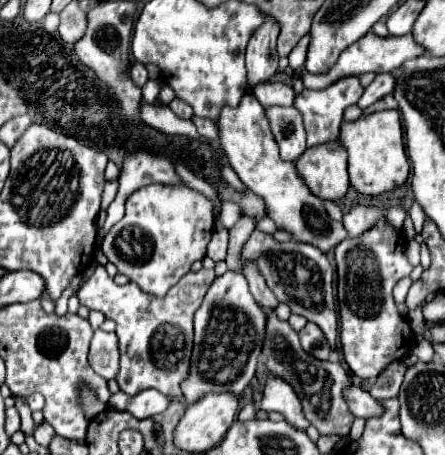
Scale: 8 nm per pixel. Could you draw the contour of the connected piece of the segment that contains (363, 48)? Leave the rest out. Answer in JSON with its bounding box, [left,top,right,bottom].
[296,33,426,89]

